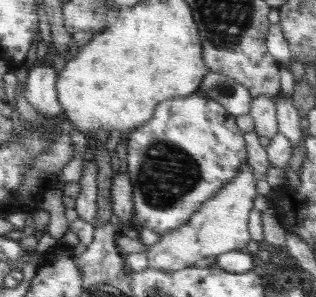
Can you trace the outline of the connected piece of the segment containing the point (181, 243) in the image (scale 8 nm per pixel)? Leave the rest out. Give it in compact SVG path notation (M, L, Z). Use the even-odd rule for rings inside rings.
M243 167L237 177L192 215L189 222L179 229L161 234L159 242L148 246L145 252L149 268L165 273L181 271L205 257L215 257L233 249L245 250L245 245L249 243L250 232L247 231L247 217L250 217L249 211L253 209L253 199L257 197L255 178L251 167Z

